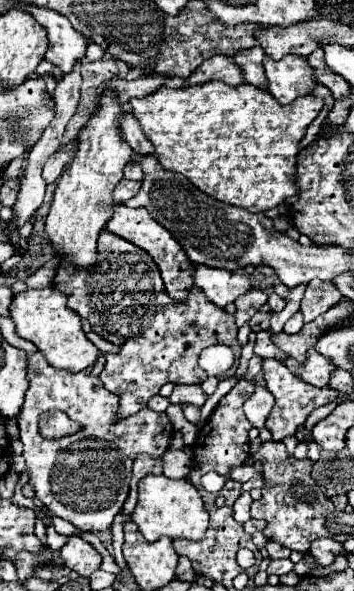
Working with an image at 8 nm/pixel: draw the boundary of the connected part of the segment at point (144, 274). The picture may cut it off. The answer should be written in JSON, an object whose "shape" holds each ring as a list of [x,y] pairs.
{"shape":[[[107,230],[101,232],[99,248],[97,248],[97,262],[93,266],[77,268],[77,266],[73,266],[73,262],[69,262],[69,258],[63,258],[57,268],[57,274],[53,278],[53,286],[67,296],[67,306],[71,310],[75,310],[81,318],[89,320],[93,332],[97,332],[103,340],[119,346],[117,354],[103,354],[105,368],[99,374],[105,388],[109,392],[117,394],[121,400],[121,406],[117,412],[119,420],[145,408],[149,398],[153,398],[159,392],[159,388],[167,382],[171,382],[171,384],[203,384],[207,380],[207,372],[199,368],[197,360],[199,360],[201,350],[207,346],[227,344],[237,354],[235,364],[229,368],[229,372],[221,374],[219,378],[233,376],[239,366],[241,344],[237,340],[237,324],[235,324],[233,314],[227,314],[223,308],[213,306],[213,302],[209,302],[205,298],[205,294],[201,294],[201,288],[193,288],[185,302],[175,302],[165,292],[159,268],[153,262],[153,258],[117,234],[111,234]]]}

